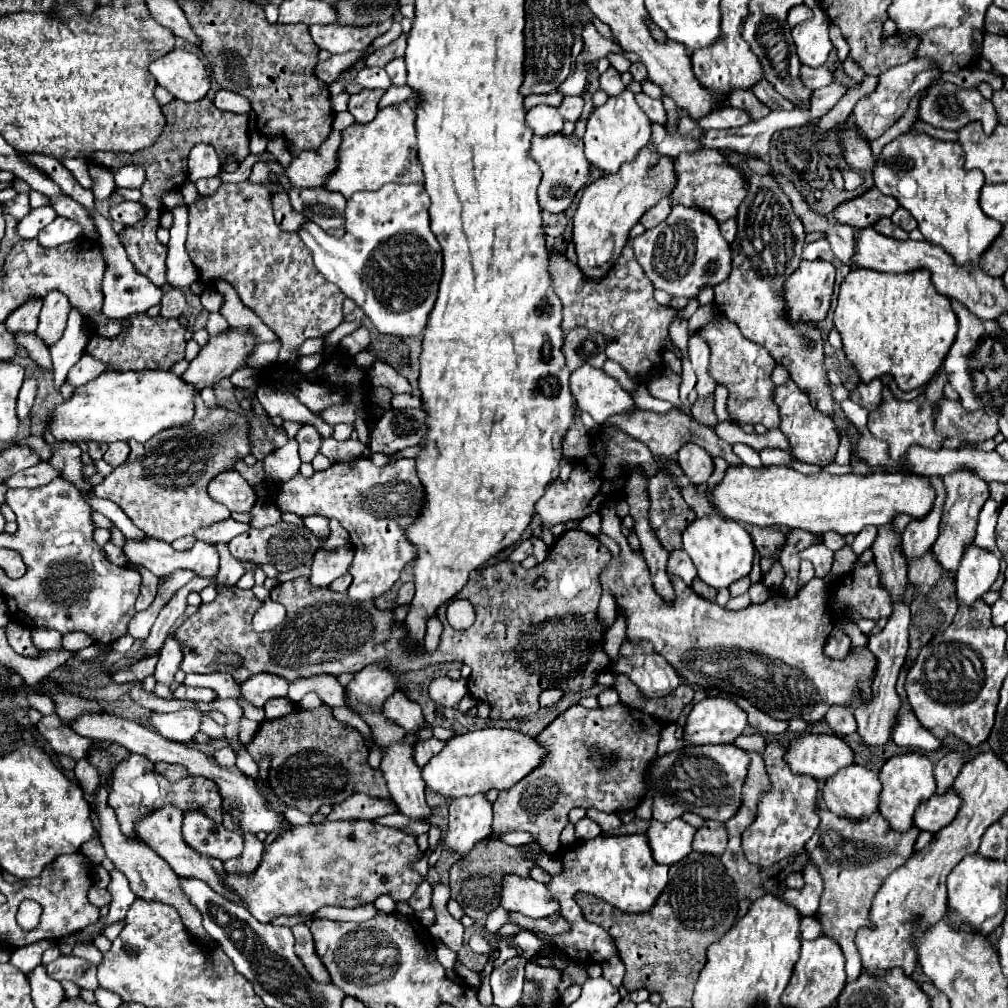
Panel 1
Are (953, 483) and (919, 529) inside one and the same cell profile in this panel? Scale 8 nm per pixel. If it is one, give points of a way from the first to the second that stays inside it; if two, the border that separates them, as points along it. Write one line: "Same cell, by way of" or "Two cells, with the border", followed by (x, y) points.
Two cells, with the border (931, 551), (934, 542), (936, 542), (939, 536), (939, 525), (942, 515), (942, 506), (945, 500), (943, 479)

